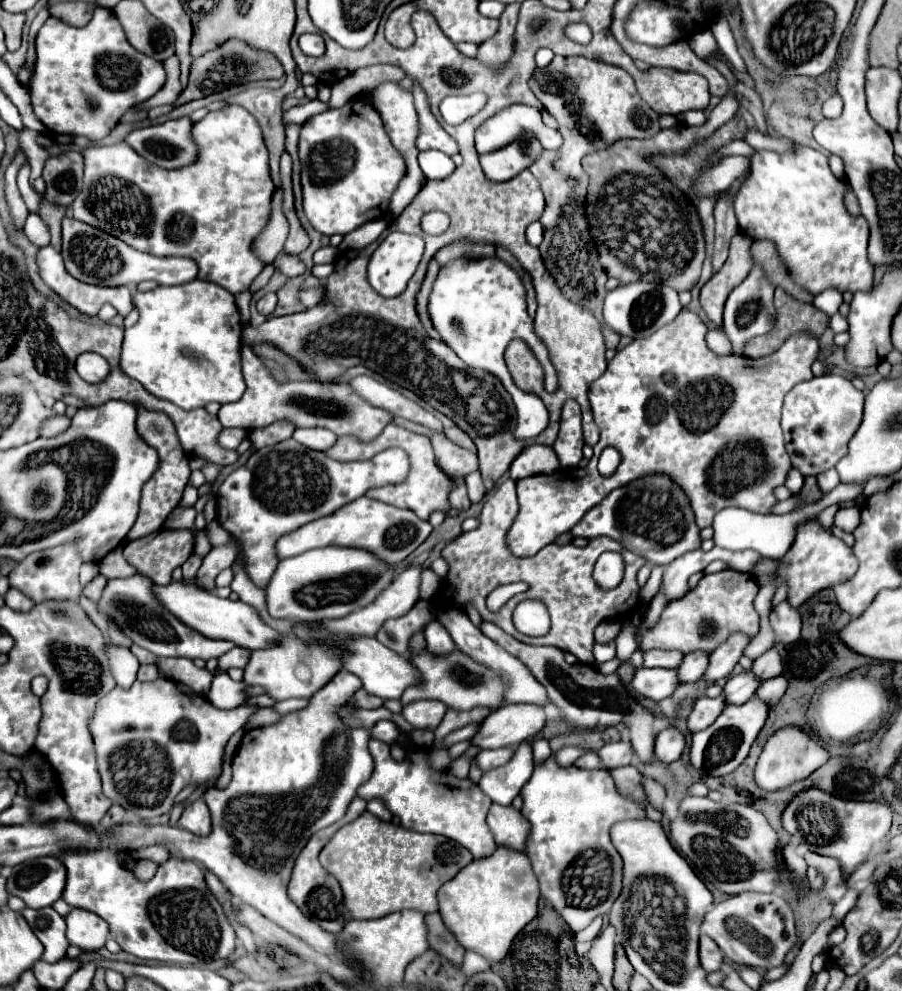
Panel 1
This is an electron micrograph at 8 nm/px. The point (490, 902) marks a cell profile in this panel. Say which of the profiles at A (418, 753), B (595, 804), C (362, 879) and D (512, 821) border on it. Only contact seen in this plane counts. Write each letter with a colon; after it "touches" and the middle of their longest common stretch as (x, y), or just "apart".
A: touches (486, 856)
B: touches (533, 873)
C: touches (448, 881)
D: touches (511, 847)

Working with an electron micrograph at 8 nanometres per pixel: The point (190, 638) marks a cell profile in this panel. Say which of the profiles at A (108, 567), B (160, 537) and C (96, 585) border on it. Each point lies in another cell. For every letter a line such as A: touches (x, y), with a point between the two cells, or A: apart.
A: touches (123, 578)
B: touches (147, 577)
C: touches (102, 593)

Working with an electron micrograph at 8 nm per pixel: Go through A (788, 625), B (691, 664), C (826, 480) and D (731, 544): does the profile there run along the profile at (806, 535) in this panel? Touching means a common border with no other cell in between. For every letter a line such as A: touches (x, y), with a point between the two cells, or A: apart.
A: touches (791, 604)
B: apart
C: apart
D: touches (796, 535)

